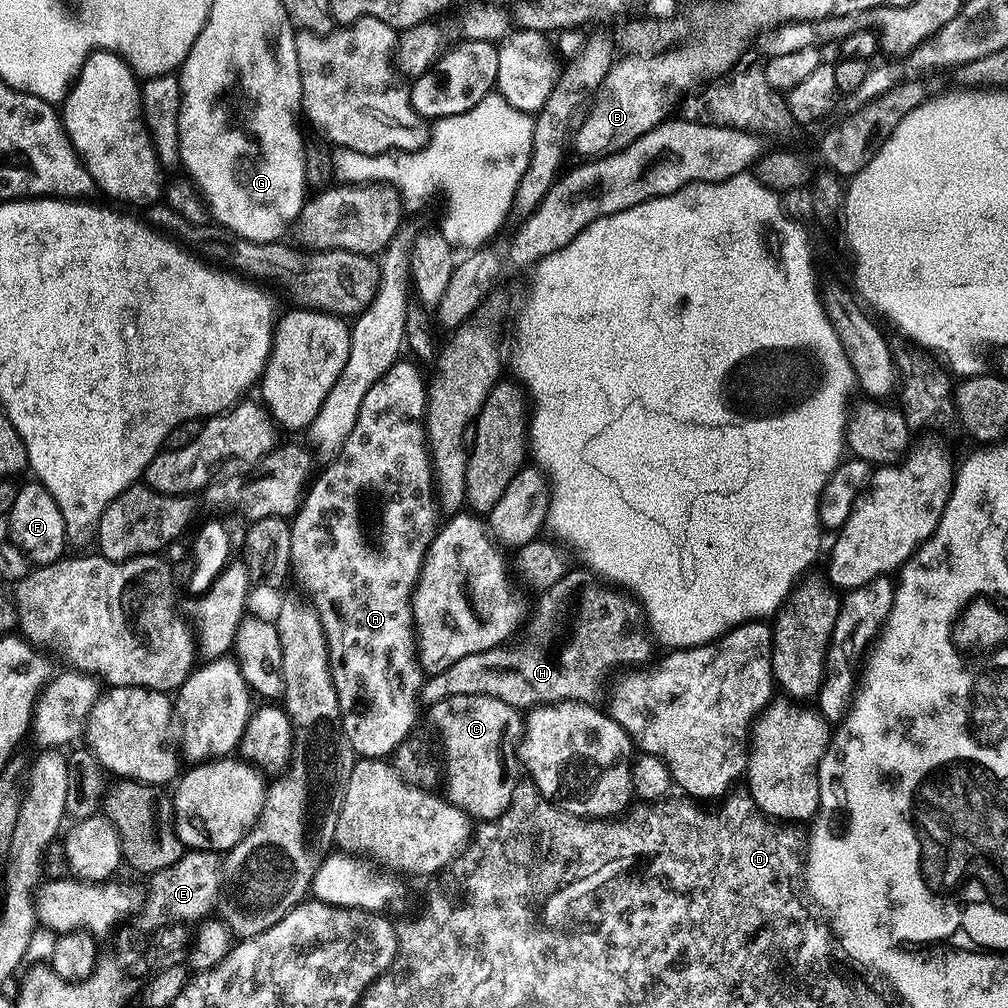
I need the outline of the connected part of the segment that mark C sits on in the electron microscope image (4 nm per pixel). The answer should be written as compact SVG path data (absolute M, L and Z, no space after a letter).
M458 694L454 698L442 698L442 702L434 702L427 709L427 723L434 729L438 737L439 747L444 747L442 758L442 790L443 795L458 810L462 810L476 822L497 820L510 806L516 790L517 781L512 780L512 767L518 764L518 728L521 723L521 709L510 706L498 698L479 696L478 694Z

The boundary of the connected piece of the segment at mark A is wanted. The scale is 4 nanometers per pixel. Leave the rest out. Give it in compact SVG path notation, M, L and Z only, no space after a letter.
M397 362L392 365L370 390L366 390L366 398L362 402L362 410L358 410L358 422L354 430L350 430L350 438L342 446L335 460L327 465L328 468L320 478L307 489L306 495L301 499L296 515L291 517L292 533L290 534L290 558L292 559L291 575L300 583L302 591L308 595L307 603L316 612L321 620L322 630L325 631L326 642L329 648L329 670L332 672L334 690L337 691L340 703L340 716L346 721L346 737L349 738L357 757L378 760L393 755L397 746L403 742L412 729L417 727L416 704L420 700L420 687L423 686L426 676L416 659L416 634L412 627L412 591L420 577L420 567L424 556L428 552L430 542L436 536L438 523L438 509L436 494L432 479L432 459L428 457L428 439L424 437L424 407L428 401L428 389L425 377L420 377L417 365Z

